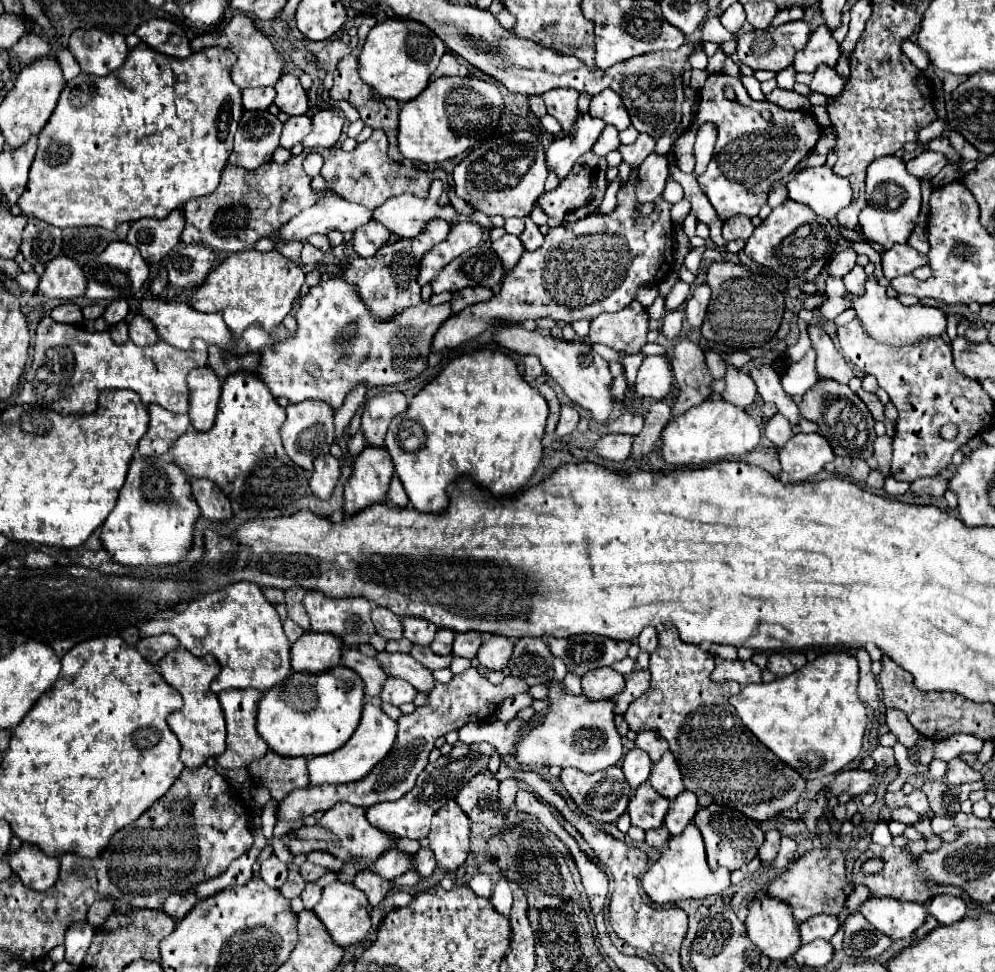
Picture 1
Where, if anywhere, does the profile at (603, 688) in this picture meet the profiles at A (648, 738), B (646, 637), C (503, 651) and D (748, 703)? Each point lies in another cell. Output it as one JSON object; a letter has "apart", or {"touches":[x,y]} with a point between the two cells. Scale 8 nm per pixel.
{"A":"apart","B":"apart","C":"apart","D":"apart"}

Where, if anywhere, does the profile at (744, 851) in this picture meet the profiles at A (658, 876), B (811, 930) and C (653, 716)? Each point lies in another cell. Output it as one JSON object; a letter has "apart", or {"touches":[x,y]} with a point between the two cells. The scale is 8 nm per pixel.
{"A":{"touches":[705,850]},"B":"apart","C":{"touches":[747,816]}}

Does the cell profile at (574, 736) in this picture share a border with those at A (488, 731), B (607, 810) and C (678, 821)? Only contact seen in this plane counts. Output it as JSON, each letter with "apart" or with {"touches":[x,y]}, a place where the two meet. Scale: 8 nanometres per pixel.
{"A":{"touches":[516,743]},"B":{"touches":[589,773]},"C":"apart"}

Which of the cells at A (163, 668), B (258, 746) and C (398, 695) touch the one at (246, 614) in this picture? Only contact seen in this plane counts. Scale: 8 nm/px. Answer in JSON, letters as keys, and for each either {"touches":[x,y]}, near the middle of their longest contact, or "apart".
{"A":{"touches":[202,656]},"B":{"touches":[241,688]},"C":"apart"}

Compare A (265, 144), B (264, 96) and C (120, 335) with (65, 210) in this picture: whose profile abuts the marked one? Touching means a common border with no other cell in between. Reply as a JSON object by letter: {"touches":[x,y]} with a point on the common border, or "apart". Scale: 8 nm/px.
{"A":{"touches":[234,136]},"B":{"touches":[241,101]},"C":"apart"}

